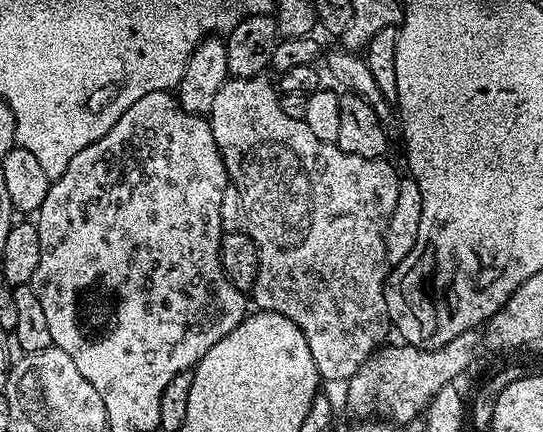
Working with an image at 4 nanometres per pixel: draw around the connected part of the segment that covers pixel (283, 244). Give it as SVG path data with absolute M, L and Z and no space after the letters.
M262 74L255 75L251 79L228 78L222 89L213 97L213 105L209 108L209 122L211 132L217 141L217 149L223 158L223 164L227 170L228 180L239 190L239 203L243 206L243 219L247 222L245 234L255 242L255 248L259 254L259 268L253 288L253 303L260 311L272 311L281 313L281 317L289 317L301 333L305 333L305 341L309 341L309 351L313 353L313 359L319 370L320 380L340 379L346 381L357 373L359 366L366 361L375 351L378 351L383 339L387 335L387 326L392 326L393 315L387 312L387 295L383 292L383 286L387 283L387 267L389 260L385 249L385 235L387 226L393 217L393 209L397 209L397 193L399 192L400 172L395 172L395 167L387 163L386 158L366 159L357 157L353 153L345 153L334 143L317 141L309 125L305 125L302 119L289 117L285 113L281 102L280 92L276 84L265 79Z

